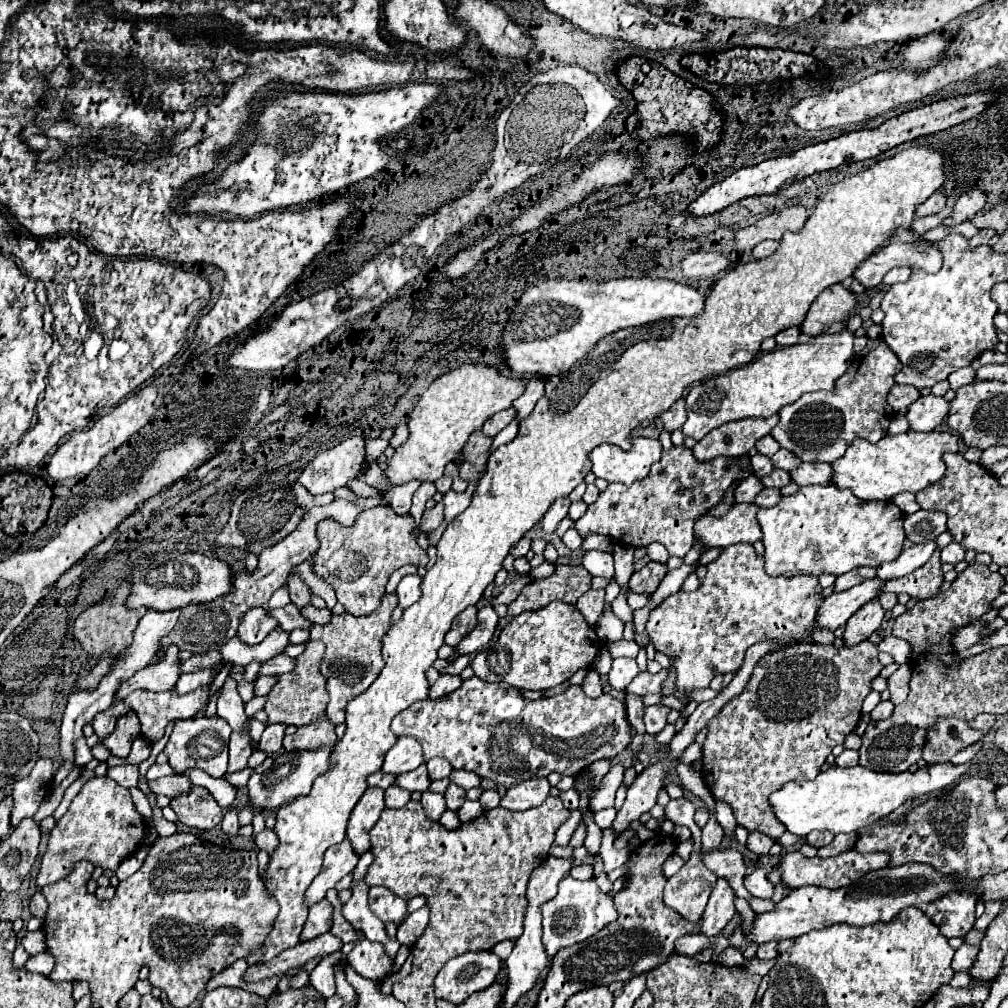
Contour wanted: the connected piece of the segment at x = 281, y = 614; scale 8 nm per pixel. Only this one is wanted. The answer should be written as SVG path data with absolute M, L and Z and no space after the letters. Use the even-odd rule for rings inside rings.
M286 604L284 608L274 608L274 610L266 608L266 612L274 616L280 628L284 628L286 632L292 632L294 628L312 628L312 622L308 622L294 604Z

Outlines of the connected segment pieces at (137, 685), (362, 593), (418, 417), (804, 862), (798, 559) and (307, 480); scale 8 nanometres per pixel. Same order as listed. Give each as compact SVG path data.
M168 648L166 650L166 658L160 664L154 666L146 666L142 670L138 670L132 678L128 678L124 684L120 684L118 692L116 692L116 700L126 698L130 692L134 690L170 690L174 688L176 680L180 678L178 672L178 648Z
M390 506L364 510L362 516L358 516L358 524L350 528L338 528L336 524L330 524L330 520L324 520L318 524L322 544L312 558L314 574L324 578L334 588L336 598L346 612L354 616L370 614L380 604L384 586L396 568L404 564L428 564L428 556L416 544L412 530L414 518L398 516Z
M464 364L450 374L436 378L408 416L408 440L400 444L386 462L386 486L402 486L410 480L436 482L444 474L446 464L458 458L468 436L482 428L490 416L510 408L512 400L524 392L524 386L524 380L506 378L484 364Z
M786 852L780 856L780 864L778 864L778 870L780 870L780 878L784 884L792 886L792 888L798 888L798 886L806 886L806 884L814 884L814 886L824 886L824 888L842 888L842 886L848 886L852 882L856 882L862 874L870 872L870 870L878 870L878 868L884 868L888 866L888 856L886 854L880 854L880 852L874 852L874 854L856 854L856 852L844 852L836 858L804 858L800 852Z
M834 484L822 486L802 486L792 496L782 496L782 500L772 508L758 510L758 522L762 526L764 542L764 568L770 576L794 576L794 574L844 574L858 566L878 568L886 560L898 558L904 546L904 514L892 502L866 502L858 500L852 492L834 488Z
M348 438L342 444L320 452L300 474L298 482L312 494L334 492L356 478L364 464L364 440Z

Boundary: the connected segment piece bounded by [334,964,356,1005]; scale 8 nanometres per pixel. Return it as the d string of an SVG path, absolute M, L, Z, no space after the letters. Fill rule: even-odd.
M339 965L334 966L336 993L343 999L344 1005L353 1005L356 996L355 990L348 984L345 974L340 969Z

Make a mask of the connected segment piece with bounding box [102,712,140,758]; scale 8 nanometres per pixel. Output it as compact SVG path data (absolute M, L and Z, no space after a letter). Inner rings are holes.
M126 714L116 722L116 730L102 740L102 744L110 750L112 756L118 758L126 758L130 754L132 742L138 738L140 734L140 722L136 718L136 714Z

